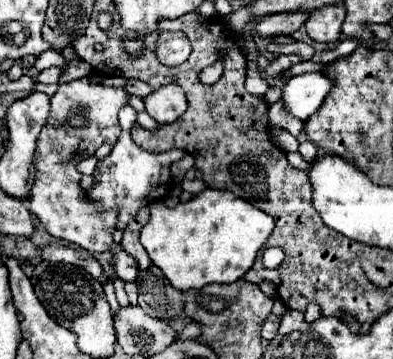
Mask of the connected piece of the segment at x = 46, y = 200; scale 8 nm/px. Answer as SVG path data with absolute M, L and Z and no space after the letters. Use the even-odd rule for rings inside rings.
M86 78L72 80L58 88L58 92L50 98L50 118L40 134L38 152L36 152L36 180L26 198L26 208L44 224L48 234L54 238L68 240L88 250L90 254L100 254L112 248L112 232L116 228L118 212L98 210L98 202L86 196L86 190L80 186L82 174L78 172L78 162L86 156L92 156L98 146L104 143L114 145L120 136L118 110L128 104L130 94L124 88L106 86L106 84L90 84ZM78 106L88 108L88 126L74 130L64 124L66 112Z

